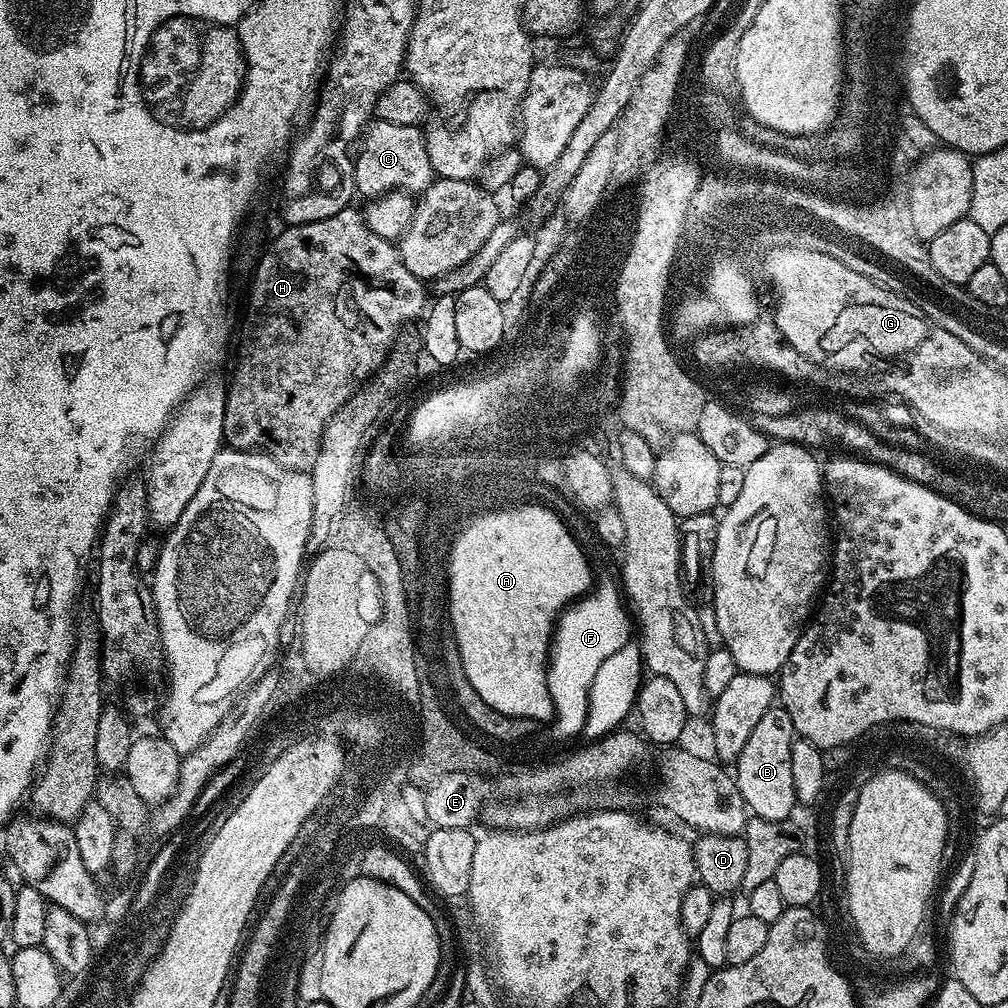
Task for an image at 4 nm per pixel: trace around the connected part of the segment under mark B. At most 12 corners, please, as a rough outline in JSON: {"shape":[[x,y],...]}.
{"shape":[[773,706],[734,761],[753,816],[798,808],[790,714]]}

